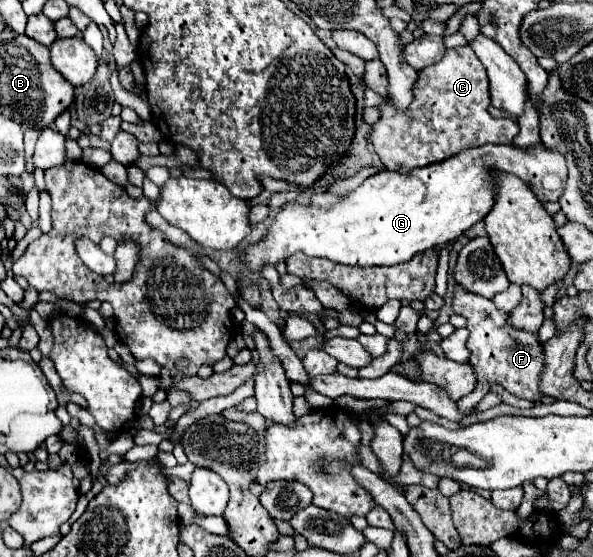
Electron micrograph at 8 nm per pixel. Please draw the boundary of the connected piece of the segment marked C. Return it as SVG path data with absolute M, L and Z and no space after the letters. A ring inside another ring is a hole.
M468 46L450 48L446 50L444 58L424 70L418 72L418 80L414 82L414 100L408 110L380 110L380 120L372 124L370 130L370 142L374 144L376 154L380 156L386 170L396 172L410 172L414 168L422 168L434 162L442 162L450 156L456 156L458 152L474 146L482 146L486 142L490 144L512 144L514 136L518 134L518 124L510 118L492 118L488 112L490 106L490 92L488 92L488 78L484 72L484 66L480 60L476 60L476 54Z

